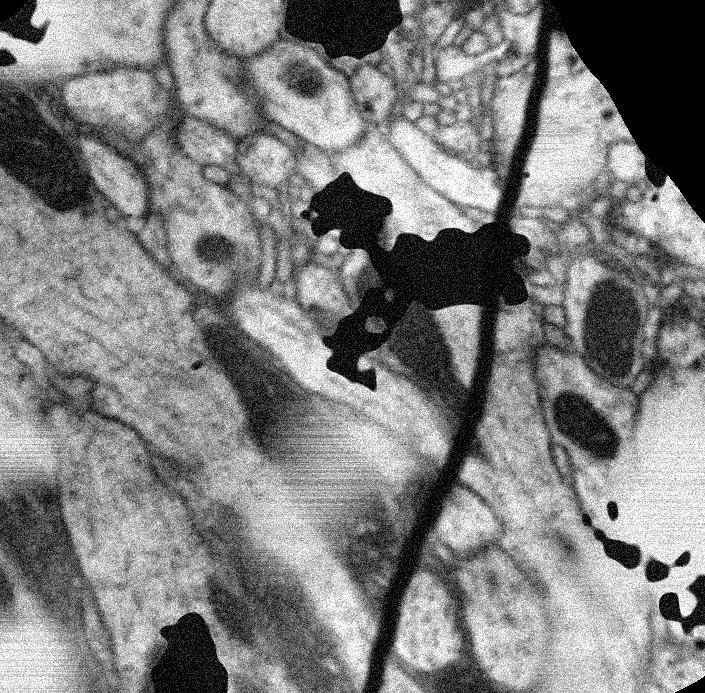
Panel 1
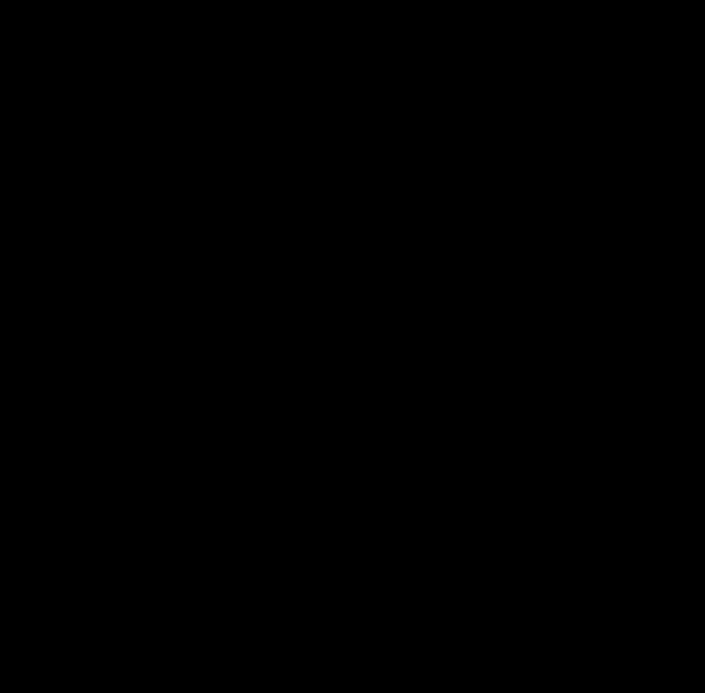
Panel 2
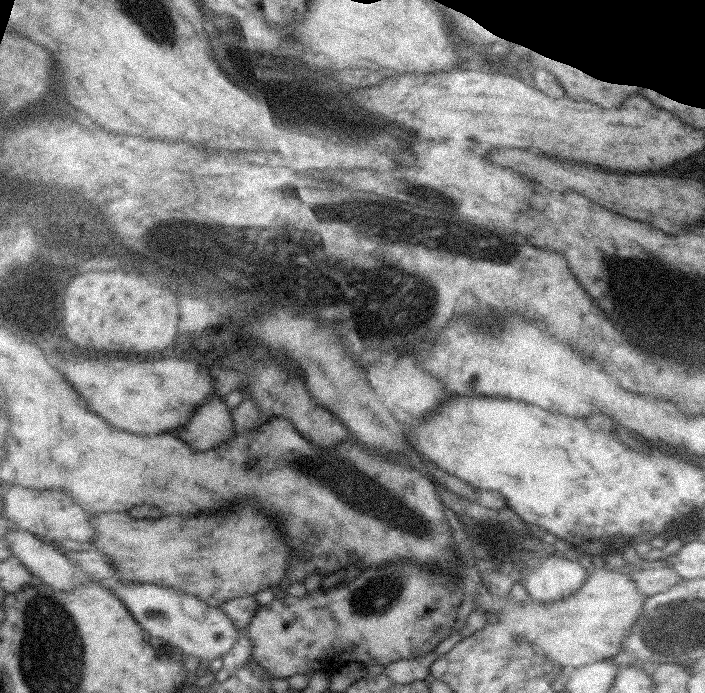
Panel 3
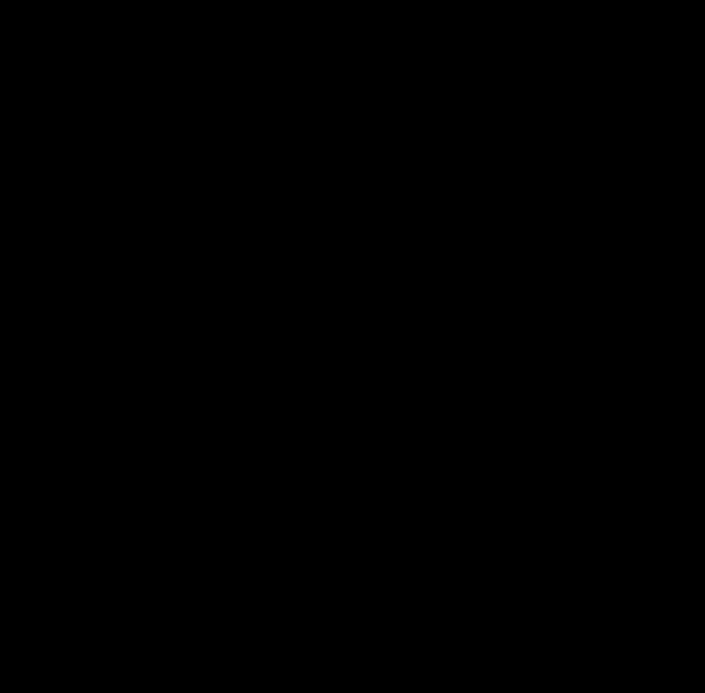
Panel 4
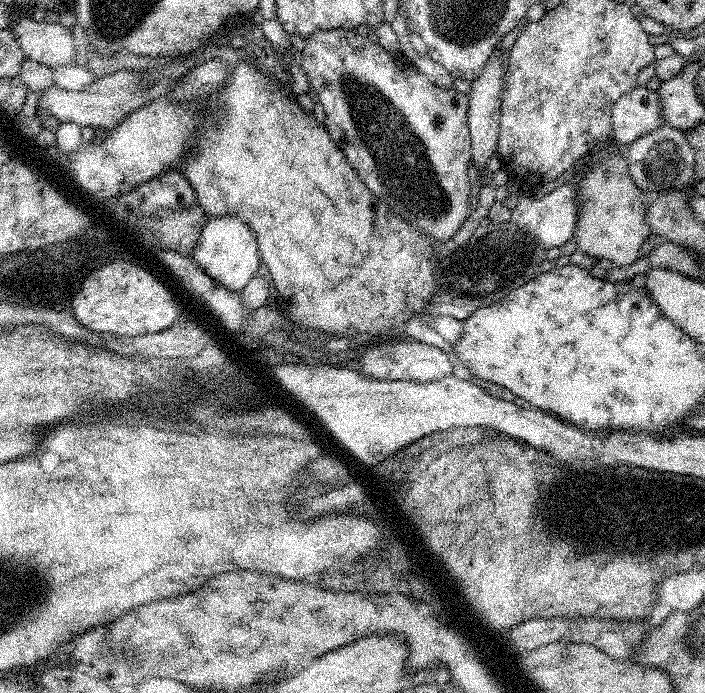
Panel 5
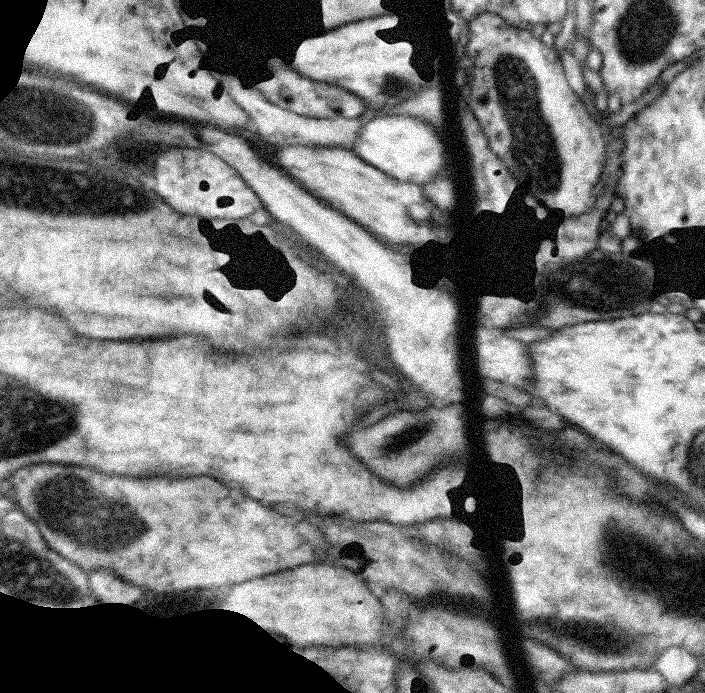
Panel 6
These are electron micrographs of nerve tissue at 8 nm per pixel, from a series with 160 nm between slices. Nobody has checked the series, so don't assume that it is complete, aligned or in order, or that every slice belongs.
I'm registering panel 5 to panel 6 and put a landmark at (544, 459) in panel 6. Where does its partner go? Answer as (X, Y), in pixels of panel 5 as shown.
(534, 445)

